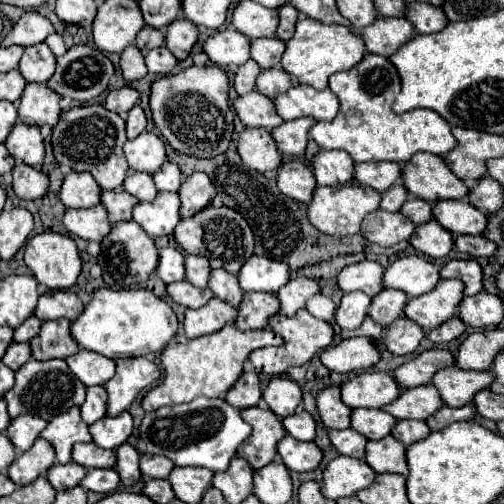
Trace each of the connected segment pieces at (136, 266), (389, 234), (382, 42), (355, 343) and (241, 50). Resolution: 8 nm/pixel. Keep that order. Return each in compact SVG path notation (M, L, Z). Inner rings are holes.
M128 220L128 222L114 224L112 232L102 240L98 264L104 270L102 278L106 286L110 286L112 290L124 290L124 288L130 288L134 284L148 280L148 276L158 266L158 250L154 246L154 240L134 220Z
M376 210L370 212L362 222L362 236L380 246L394 246L398 242L410 240L416 224L412 224L400 212Z
M376 18L368 28L364 28L362 38L366 50L390 58L400 46L404 46L414 36L414 26L406 18Z
M358 336L330 346L320 354L322 364L334 372L358 372L380 362L380 350L370 338Z
M238 30L216 32L204 42L204 52L216 66L242 66L250 60L250 40Z

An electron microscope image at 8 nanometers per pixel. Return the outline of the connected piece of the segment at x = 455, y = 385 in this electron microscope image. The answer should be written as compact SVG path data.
M458 366L444 368L444 372L436 374L432 384L442 392L442 400L450 408L460 408L474 400L480 390L490 388L494 382L494 372L468 372Z

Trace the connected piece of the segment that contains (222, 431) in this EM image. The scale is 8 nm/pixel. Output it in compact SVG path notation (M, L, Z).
M196 398L180 406L164 406L144 416L140 424L140 438L146 442L150 454L162 454L170 458L176 466L202 466L214 472L224 472L230 466L230 460L236 456L238 446L252 434L252 426L242 420L240 412L232 408L224 398Z

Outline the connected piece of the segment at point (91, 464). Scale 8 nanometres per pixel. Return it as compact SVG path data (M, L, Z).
M80 442L72 450L72 460L82 464L84 468L114 468L116 466L116 452L104 450L94 442Z

